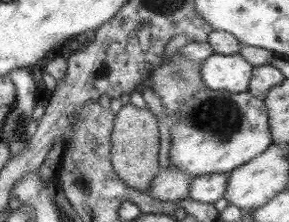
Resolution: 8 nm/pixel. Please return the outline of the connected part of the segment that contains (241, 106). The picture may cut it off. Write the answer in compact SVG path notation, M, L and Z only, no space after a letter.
M202 87L189 100L185 100L180 108L177 108L177 112L173 114L173 121L175 124L169 127L171 146L169 164L186 172L190 178L209 174L227 174L249 163L249 160L255 159L272 144L271 129L267 113L265 113L264 101L248 91L231 93Z

